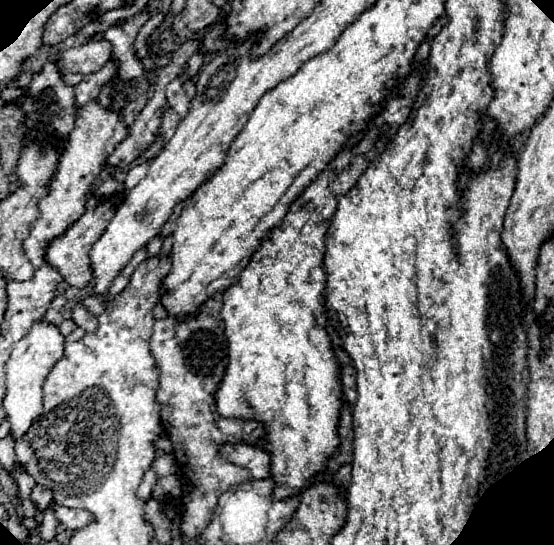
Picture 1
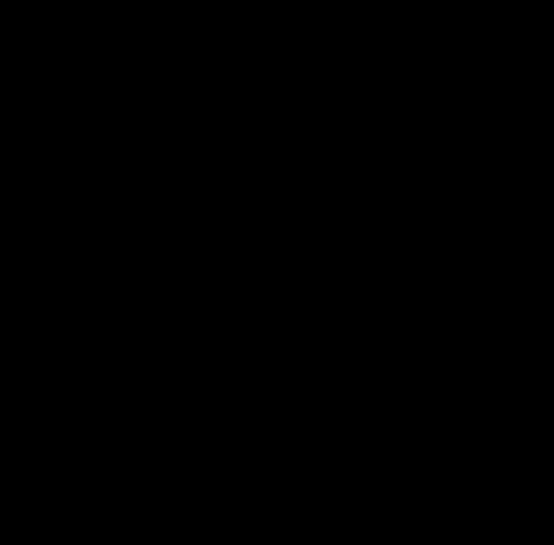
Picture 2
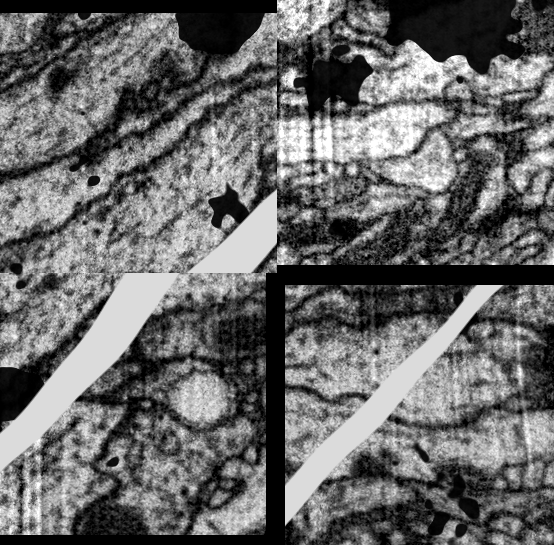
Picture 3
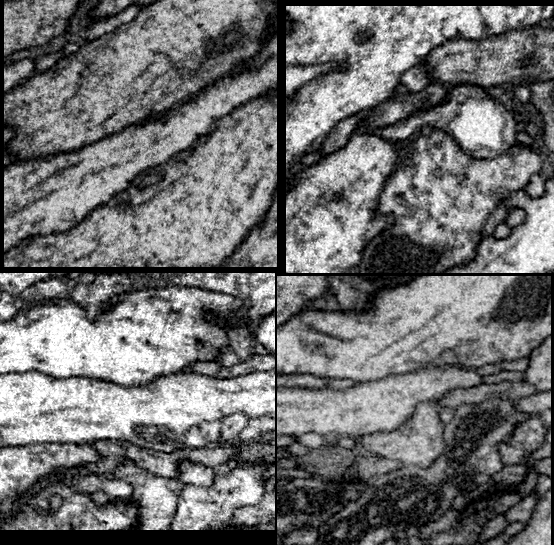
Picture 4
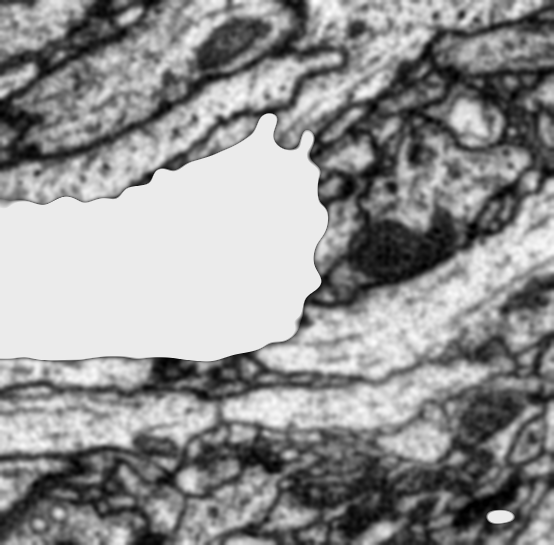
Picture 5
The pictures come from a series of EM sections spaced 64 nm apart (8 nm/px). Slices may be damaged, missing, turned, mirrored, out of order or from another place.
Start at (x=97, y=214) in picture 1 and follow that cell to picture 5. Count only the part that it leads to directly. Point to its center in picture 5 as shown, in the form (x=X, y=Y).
(x=428, y=440)

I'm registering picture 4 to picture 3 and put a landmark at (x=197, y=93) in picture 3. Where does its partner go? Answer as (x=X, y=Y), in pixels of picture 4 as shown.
(x=220, y=89)

